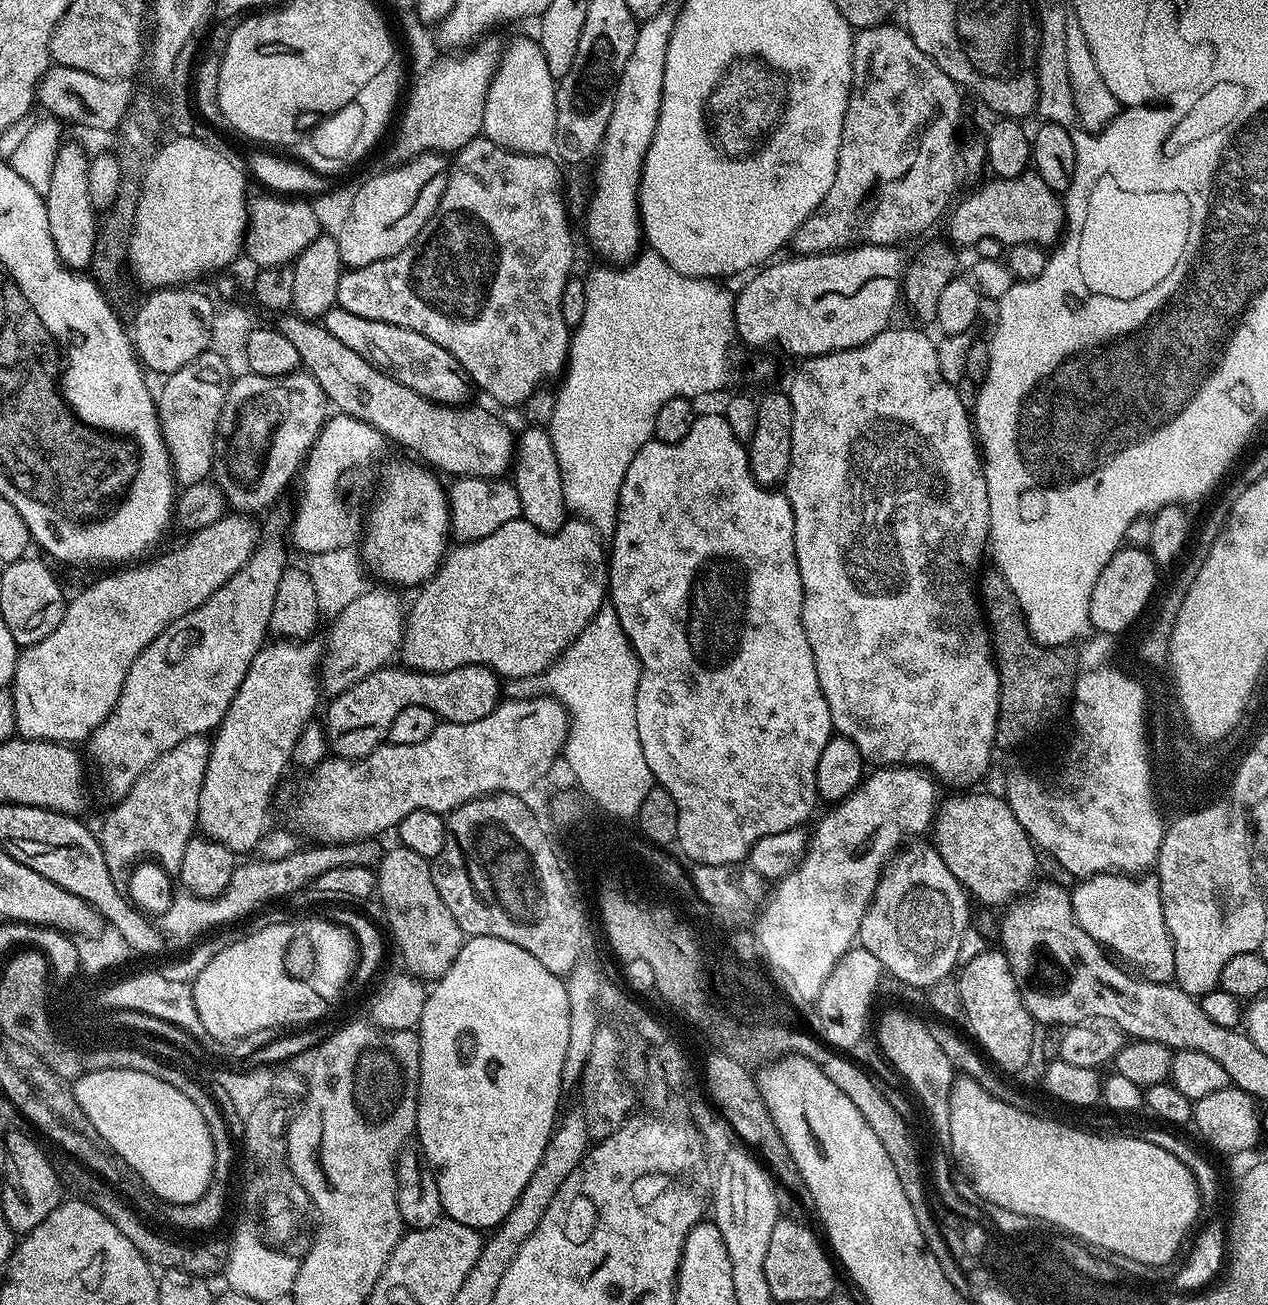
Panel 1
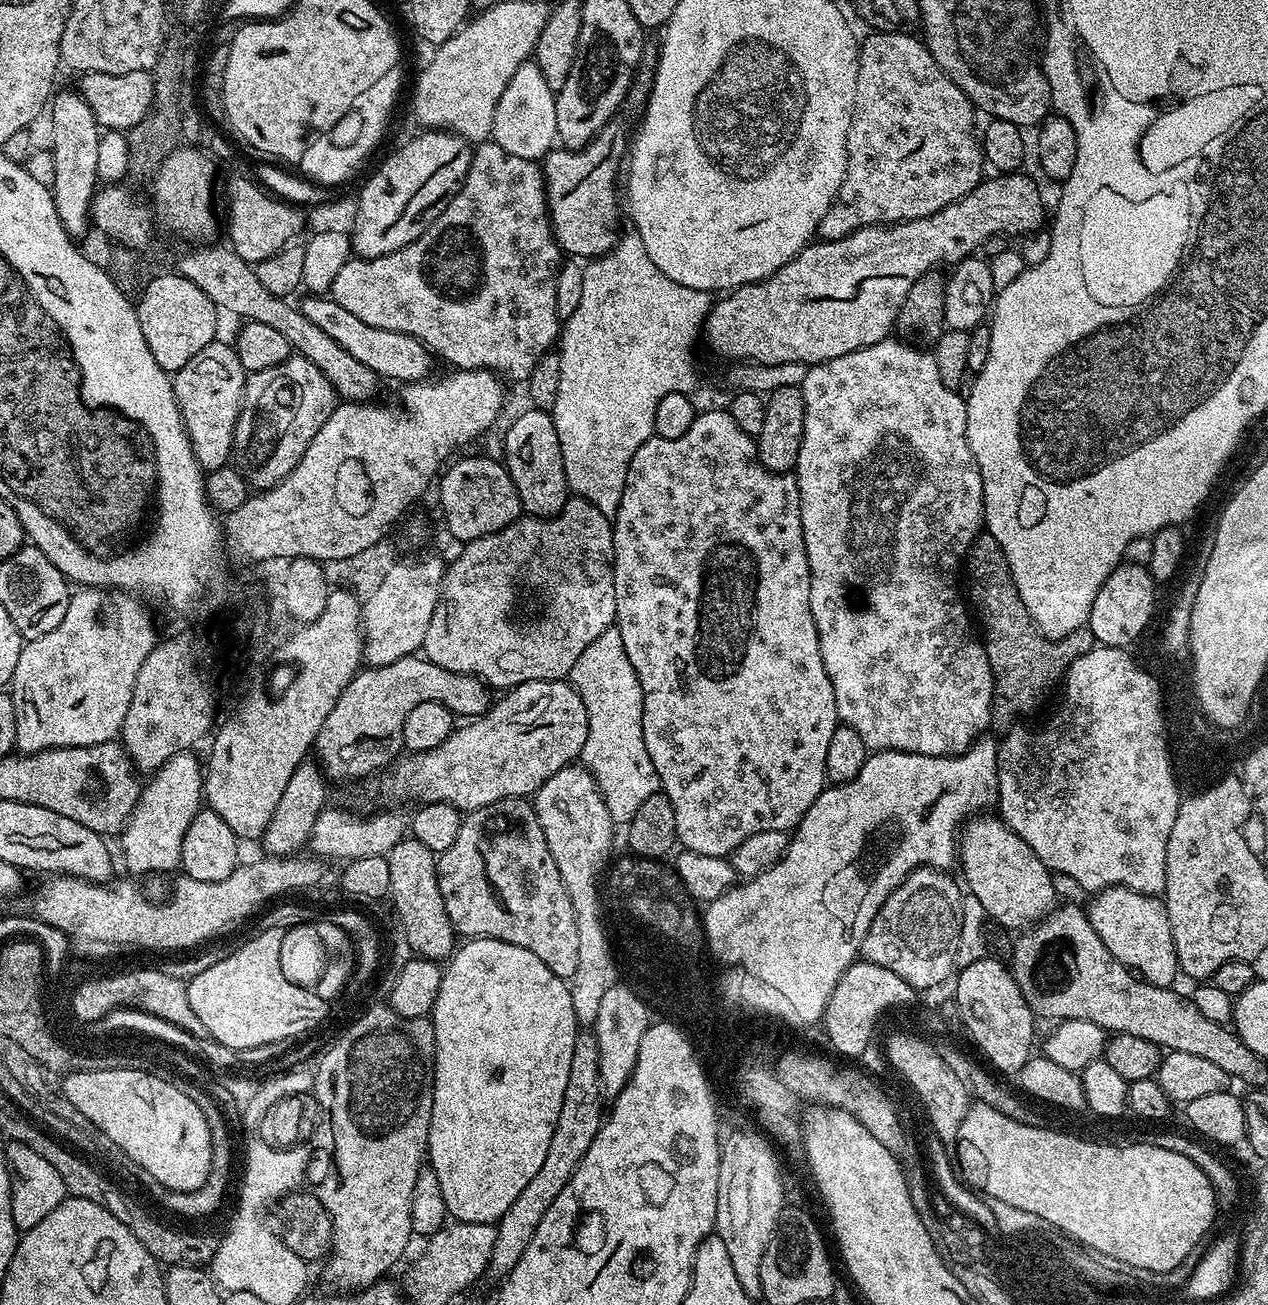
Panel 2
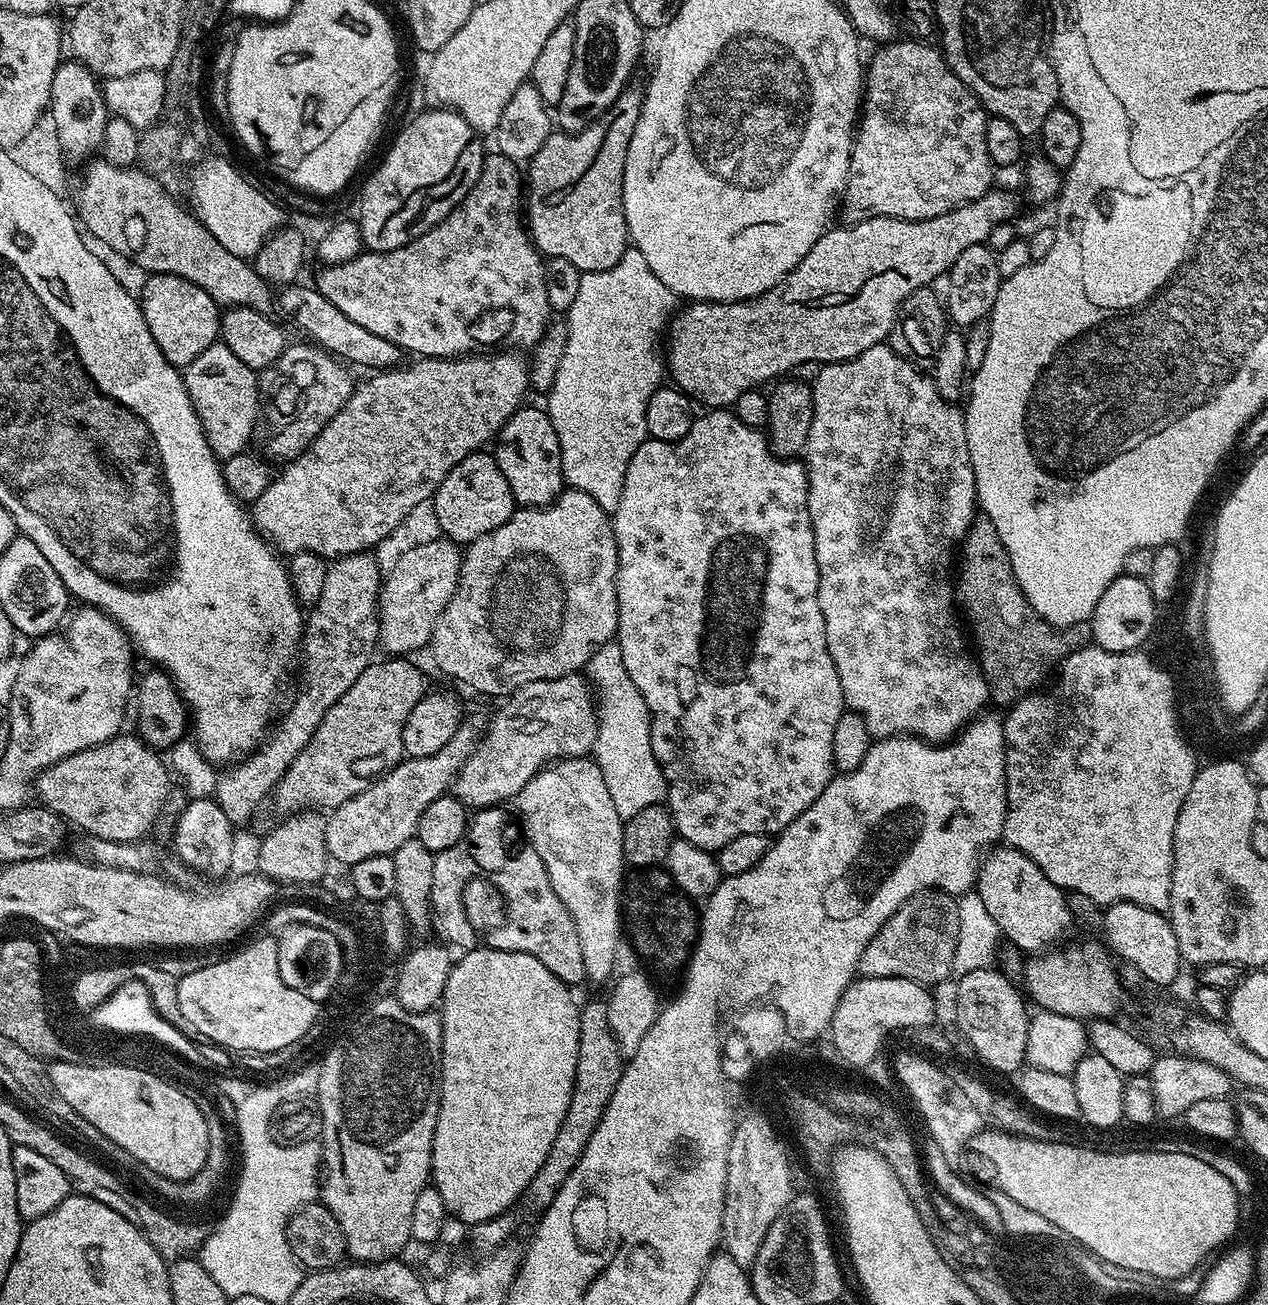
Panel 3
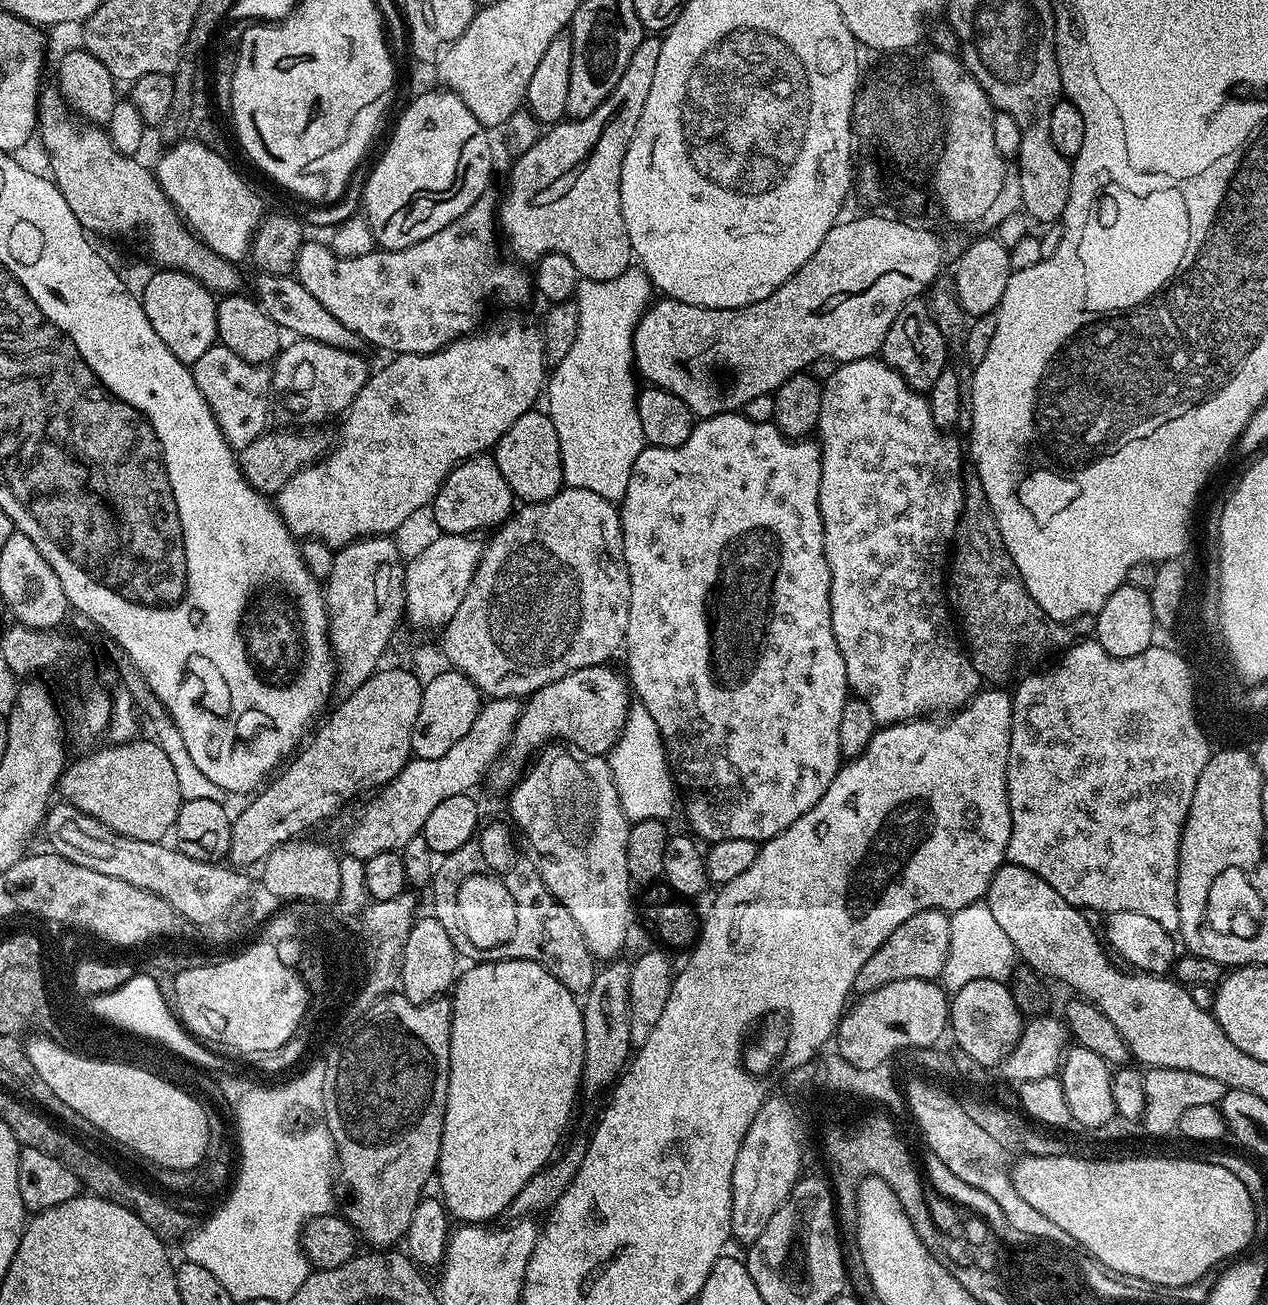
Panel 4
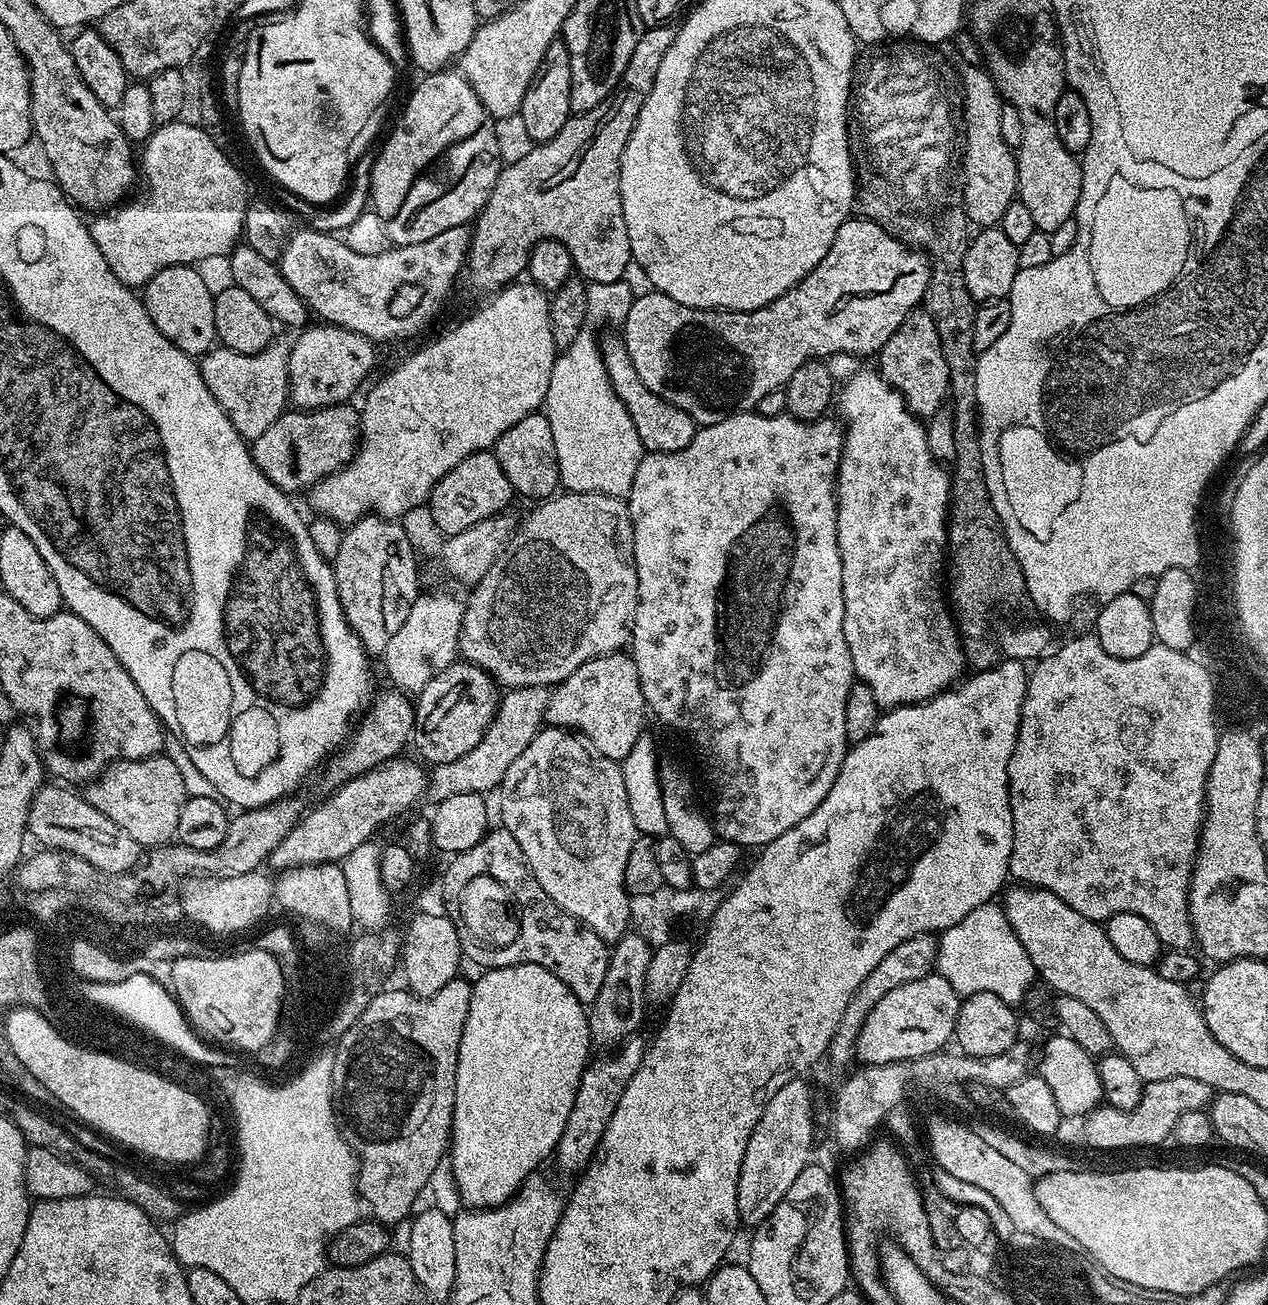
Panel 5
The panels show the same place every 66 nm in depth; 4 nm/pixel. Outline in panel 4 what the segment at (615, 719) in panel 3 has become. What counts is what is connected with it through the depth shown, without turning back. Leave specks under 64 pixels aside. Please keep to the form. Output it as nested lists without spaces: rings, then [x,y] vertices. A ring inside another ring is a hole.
[[[636,702],[628,709],[628,717],[624,729],[616,744],[606,754],[610,770],[614,774],[614,786],[618,790],[618,802],[622,806],[622,814],[632,824],[643,820],[667,821],[672,807],[677,807],[678,792],[674,787],[672,769],[668,766],[668,753],[660,737],[654,718],[650,718],[650,710]]]

